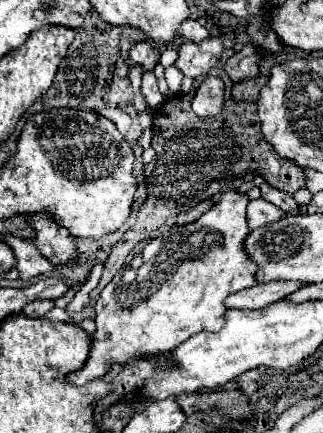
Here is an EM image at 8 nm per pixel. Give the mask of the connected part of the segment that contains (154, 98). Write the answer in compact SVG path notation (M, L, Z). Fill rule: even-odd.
M143 73L143 79L141 79L141 95L145 99L145 103L155 109L163 103L163 95L159 93L157 89L157 79L153 73Z

